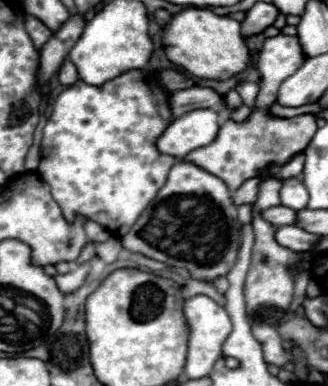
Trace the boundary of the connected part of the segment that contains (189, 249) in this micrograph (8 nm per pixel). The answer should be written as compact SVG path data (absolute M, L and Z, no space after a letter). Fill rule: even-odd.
M180 160L172 166L164 188L160 188L132 230L120 240L130 252L142 252L168 266L188 268L192 278L212 282L218 276L226 276L234 266L242 230L228 186L200 166Z

